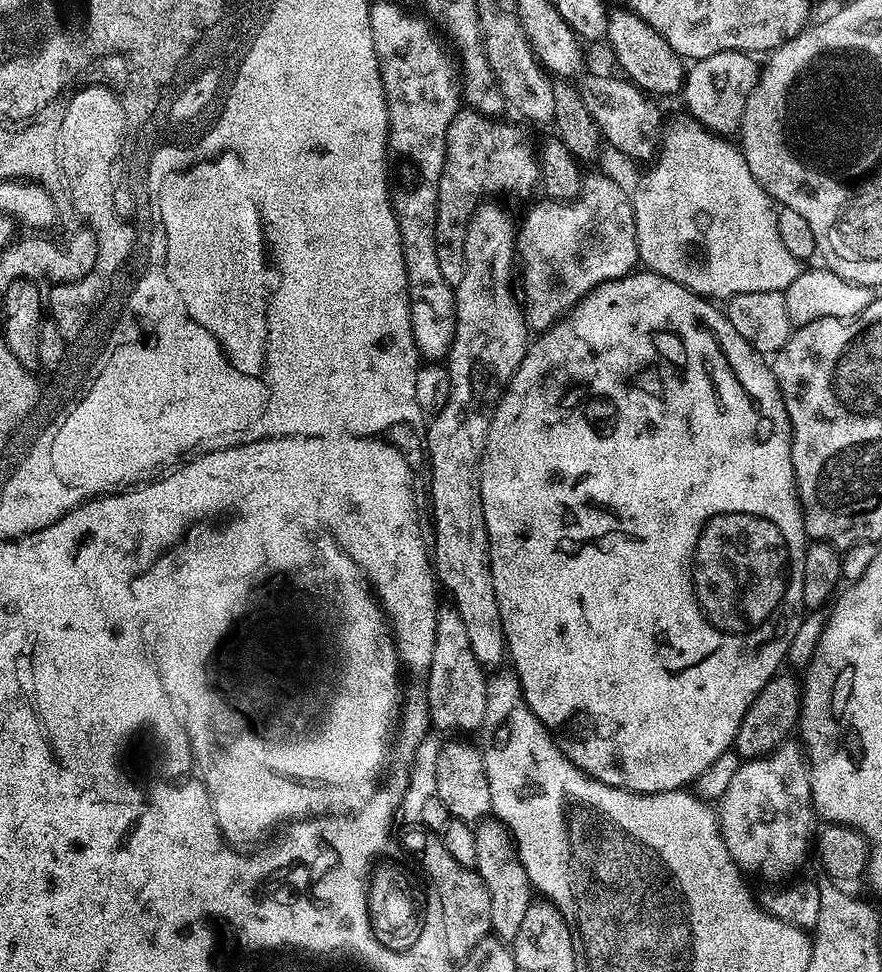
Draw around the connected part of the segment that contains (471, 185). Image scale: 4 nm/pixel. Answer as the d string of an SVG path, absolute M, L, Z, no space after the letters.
M461 110L448 124L446 154L442 178L438 182L434 254L438 254L438 270L453 286L462 282L464 273L464 243L468 223L490 192L528 192L537 187L540 161L528 140L512 124L499 124L499 119L480 112Z

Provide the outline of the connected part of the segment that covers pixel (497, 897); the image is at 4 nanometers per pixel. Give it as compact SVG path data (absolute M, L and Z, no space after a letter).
M495 818L480 820L474 828L474 854L476 873L482 882L486 882L486 890L490 890L490 922L496 925L502 938L512 941L518 934L518 926L522 926L522 914L526 914L534 899L534 889L516 853L512 834L505 824Z

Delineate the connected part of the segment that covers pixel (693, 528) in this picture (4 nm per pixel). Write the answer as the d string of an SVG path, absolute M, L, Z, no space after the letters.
M633 270L633 271L631 271L631 272L629 272L629 273L628 273L628 275L626 275L626 276L623 276L623 277L622 277L622 278L618 278L618 279L617 279L617 280L607 280L607 282L606 282L606 283L605 283L605 284L600 284L600 285L598 285L598 287L596 287L596 288L595 288L595 289L594 289L594 290L590 290L590 291L589 291L589 292L588 292L588 293L586 293L586 294L585 294L585 296L583 296L583 298L582 298L582 299L581 299L581 300L579 300L579 301L578 301L578 302L577 302L577 304L575 304L575 306L573 306L573 307L572 307L572 308L571 308L571 309L570 309L570 311L568 311L568 315L566 315L566 316L563 316L563 318L561 318L561 319L560 319L560 320L559 320L559 322L557 322L557 324L553 324L553 325L552 325L552 327L550 327L550 328L547 328L547 330L545 330L545 331L544 331L544 332L542 332L542 333L539 333L539 335L537 335L537 336L536 336L536 337L535 337L535 339L533 339L533 340L532 340L532 341L531 341L531 343L529 343L529 344L528 344L528 345L527 345L527 348L526 348L526 351L525 351L525 354L524 354L524 357L523 357L523 358L522 358L522 362L521 362L521 363L520 363L520 369L518 369L518 371L516 371L516 373L514 373L514 374L513 374L513 375L512 375L512 379L511 379L511 381L510 381L510 383L509 383L509 385L508 385L508 387L507 387L507 388L505 388L505 389L504 389L504 395L503 395L503 397L502 397L502 399L501 399L501 400L500 400L500 401L498 401L498 402L497 402L497 403L496 403L496 407L495 407L495 409L494 409L494 415L493 415L493 418L492 418L492 421L491 421L491 422L490 422L490 426L489 426L489 427L488 427L488 441L486 441L486 443L485 443L485 444L484 444L484 453L483 453L483 454L482 454L482 458L481 458L481 459L480 459L480 493L481 493L481 494L482 494L482 510L483 510L483 511L484 511L484 521L485 521L485 522L486 522L486 530L487 530L487 531L488 531L488 565L489 565L489 566L490 566L490 574L491 574L491 575L492 575L492 581L493 581L493 582L494 582L494 590L495 590L495 591L496 591L496 601L497 601L497 602L498 602L498 610L499 610L499 611L500 611L500 617L501 617L501 618L502 618L502 622L503 622L503 623L504 623L504 643L505 643L505 645L507 645L507 646L506 646L506 650L507 650L507 653L508 653L508 654L509 654L509 655L510 655L510 660L511 660L511 656L512 656L512 664L513 664L513 665L512 665L512 664L511 664L511 667L512 667L512 668L513 668L513 669L514 669L514 671L515 671L515 674L516 674L516 677L518 677L518 678L519 678L519 680L520 680L520 689L522 689L522 690L523 690L523 691L524 691L524 697L525 697L525 698L526 698L526 702L527 702L527 703L528 703L528 705L529 705L529 706L530 706L530 710L534 710L534 714L535 714L535 715L536 715L536 716L537 716L537 717L538 717L538 719L539 719L539 720L540 720L540 721L542 721L542 723L544 723L544 725L546 725L546 726L547 726L547 727L548 727L548 731L549 731L549 732L551 732L551 733L552 733L552 738L553 738L553 740L555 740L555 742L556 742L556 744L557 744L557 746L559 746L559 747L560 747L560 749L561 749L561 750L562 750L562 754L563 754L563 755L564 755L564 757L565 757L565 758L567 758L567 760L569 760L569 761L570 761L570 762L574 762L574 766L578 766L578 767L579 767L579 768L581 768L581 770L582 770L582 771L584 771L584 772L585 772L585 773L586 773L586 774L587 774L587 776L592 776L592 777L594 777L594 778L595 778L595 779L596 779L596 780L597 780L597 781L598 781L598 782L606 782L606 783L607 783L607 784L610 784L610 785L612 785L612 786L614 786L614 787L615 787L615 788L624 788L624 789L626 789L626 791L628 791L628 792L674 792L674 791L677 791L677 790L680 790L680 789L683 789L683 788L684 788L684 787L685 787L685 786L688 786L688 785L684 785L684 784L688 784L688 783L690 783L690 782L691 782L691 780L692 780L692 779L693 779L693 780L692 780L692 783L693 783L693 781L695 781L695 780L696 780L696 779L697 779L697 778L699 778L699 777L701 777L701 776L703 776L703 774L704 774L704 772L705 772L705 770L707 770L707 769L708 769L708 768L709 768L709 767L710 767L710 765L711 765L711 764L715 764L715 763L716 763L716 759L718 759L718 757L720 757L720 756L723 756L723 755L725 755L725 753L727 753L727 752L728 752L728 751L729 751L729 749L731 749L731 748L732 748L732 747L733 747L733 745L735 745L735 742L736 742L736 734L737 734L737 728L738 728L738 726L739 726L739 725L740 725L740 722L741 722L741 720L742 720L742 718L743 718L743 717L744 717L744 715L745 715L745 714L746 714L746 710L747 710L747 709L748 709L748 707L749 707L749 706L750 706L750 705L751 705L751 704L752 704L752 703L753 703L753 702L754 702L754 698L755 698L755 697L756 697L756 695L758 695L758 693L760 693L760 692L761 692L761 691L762 691L762 690L763 690L763 689L764 689L764 688L765 688L765 686L767 686L767 684L769 684L769 682L770 682L770 681L771 681L771 680L773 680L773 678L774 678L774 677L775 677L775 676L776 676L776 675L777 675L777 673L779 673L779 672L776 672L776 671L778 671L778 670L779 670L779 668L780 668L780 663L782 663L782 662L783 662L783 660L784 660L784 655L786 655L786 654L787 654L787 652L788 652L788 651L790 651L790 650L791 650L791 648L792 648L792 639L794 639L794 638L795 638L795 636L796 636L796 635L798 635L798 634L799 634L799 632L800 632L800 615L802 615L802 614L804 614L804 615L805 615L805 612L806 612L806 609L805 609L805 606L804 606L804 595L803 595L803 594L802 594L802 570L803 570L803 569L804 569L804 551L806 551L806 549L808 549L808 545L809 545L809 543L810 543L810 540L809 540L809 537L808 537L808 536L807 536L807 535L806 535L806 533L805 533L805 530L804 530L804 513L803 513L803 512L801 512L801 510L800 510L800 498L799 498L799 496L797 496L797 494L796 494L796 475L795 475L795 474L794 474L794 470L793 470L793 469L792 469L792 423L791 423L791 422L790 422L790 418L789 418L789 417L788 417L788 415L787 415L787 414L786 414L786 406L785 406L785 405L784 405L784 403L783 403L783 402L782 402L782 394L781 394L781 393L780 393L780 391L779 391L779 390L778 390L778 382L777 382L777 381L776 381L776 379L775 379L775 378L774 378L774 374L773 374L773 373L772 373L772 370L771 370L771 367L770 367L770 364L769 364L769 361L768 361L768 360L767 360L767 359L765 359L765 357L764 357L764 356L763 356L763 355L761 355L761 353L758 353L758 352L756 352L756 351L754 351L754 350L753 350L753 348L751 348L751 346L749 346L749 345L748 345L748 343L747 343L747 342L746 342L746 338L742 338L742 334L738 334L738 330L734 330L734 326L730 326L730 322L729 322L729 321L728 321L728 318L727 318L727 315L725 315L725 313L724 313L724 312L723 312L723 311L721 311L721 309L720 309L720 312L719 312L719 310L718 310L718 309L716 309L716 308L715 308L715 306L714 306L714 305L712 305L712 304L715 304L715 303L713 303L713 301L712 301L712 300L711 300L711 299L708 299L708 298L705 298L705 297L702 297L702 296L700 296L700 295L699 295L699 294L697 294L697 292L691 292L691 291L690 291L690 290L689 290L689 289L688 289L688 288L687 288L687 287L686 287L686 286L682 286L682 285L681 285L681 284L679 284L679 283L678 283L678 282L674 282L674 281L673 281L673 280L670 280L670 279L668 279L668 278L666 278L666 277L665 277L665 276L660 276L660 275L659 275L659 274L658 274L658 273L657 273L657 272L649 272L649 271L647 271L647 270Z

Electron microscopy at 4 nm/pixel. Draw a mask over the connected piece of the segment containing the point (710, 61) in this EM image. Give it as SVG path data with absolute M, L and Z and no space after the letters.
M719 52L710 58L695 61L684 77L682 97L688 107L687 115L704 125L709 132L732 134L740 127L748 95L758 79L758 64L747 52Z

